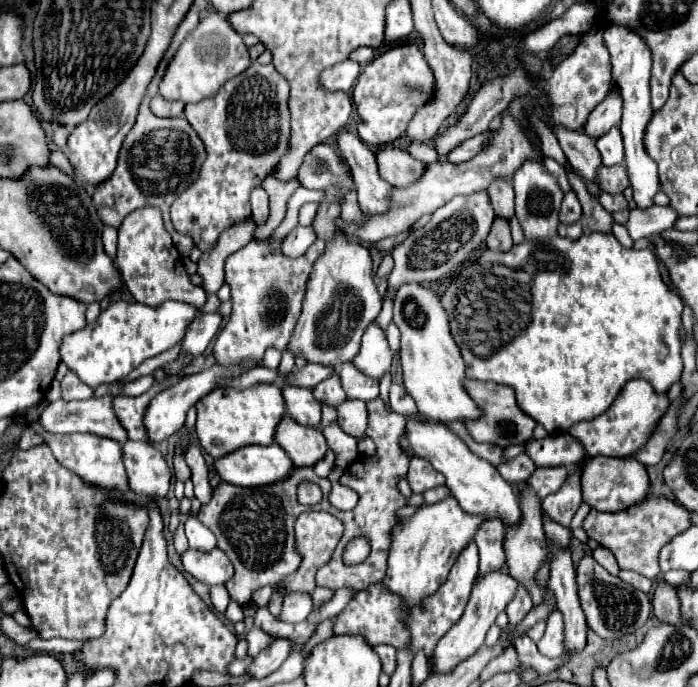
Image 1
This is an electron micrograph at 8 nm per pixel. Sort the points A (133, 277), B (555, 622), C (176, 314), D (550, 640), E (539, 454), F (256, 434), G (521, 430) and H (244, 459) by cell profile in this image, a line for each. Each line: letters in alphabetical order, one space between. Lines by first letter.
A
B D
C
E
F
G
H

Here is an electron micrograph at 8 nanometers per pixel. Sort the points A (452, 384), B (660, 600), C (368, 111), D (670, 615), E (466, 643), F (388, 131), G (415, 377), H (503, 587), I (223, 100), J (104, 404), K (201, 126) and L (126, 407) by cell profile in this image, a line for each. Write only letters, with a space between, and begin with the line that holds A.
A G
B D
C F
E H
I K
J
L

